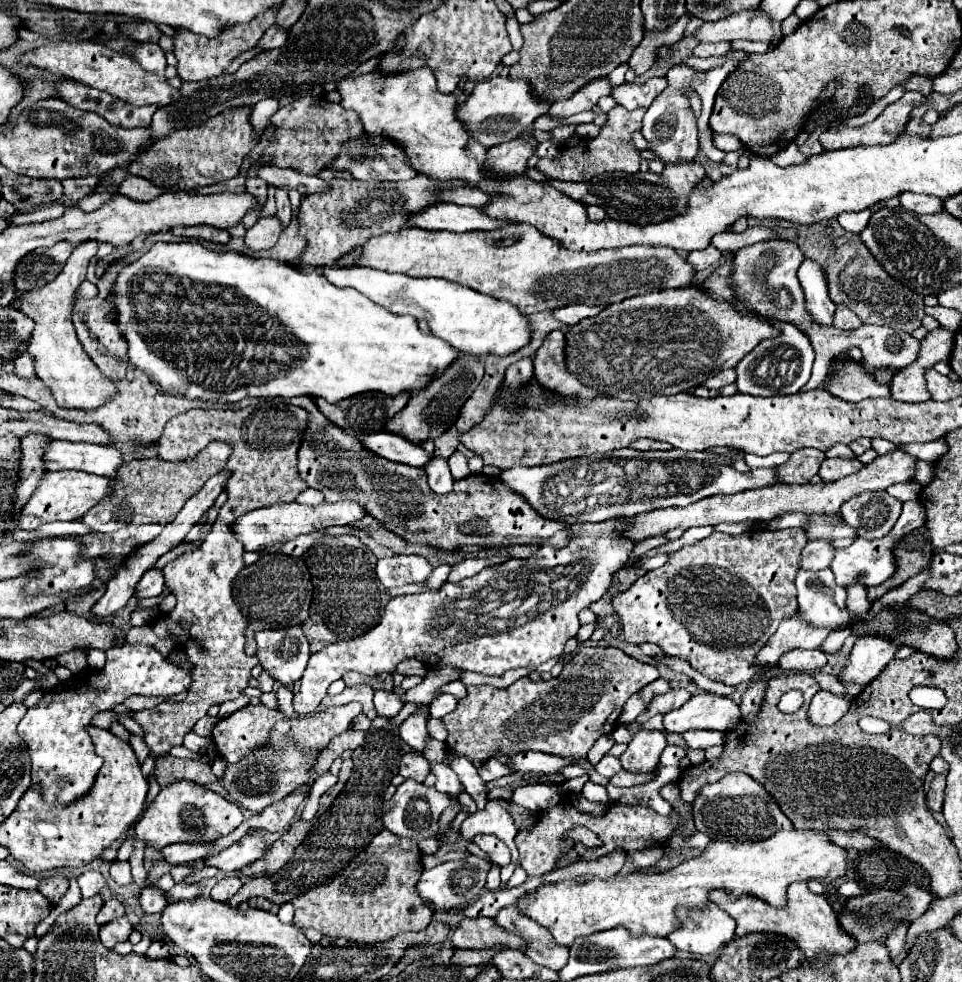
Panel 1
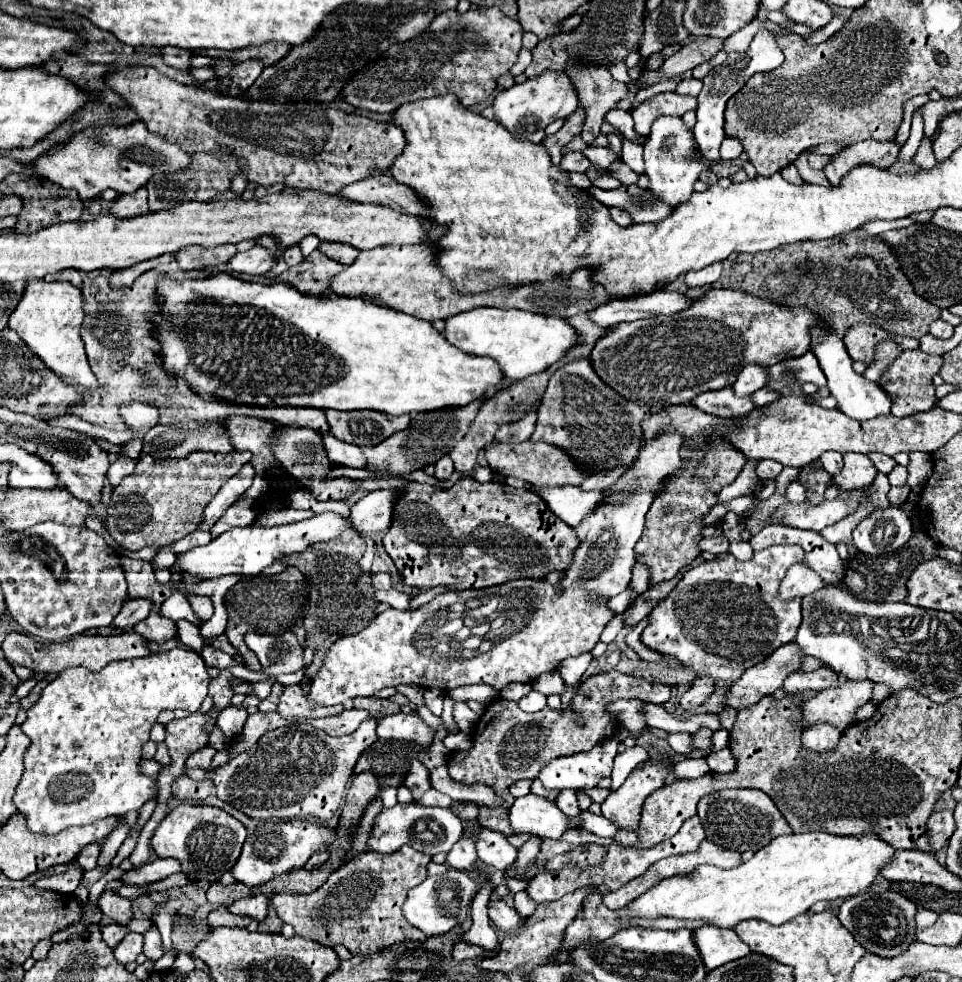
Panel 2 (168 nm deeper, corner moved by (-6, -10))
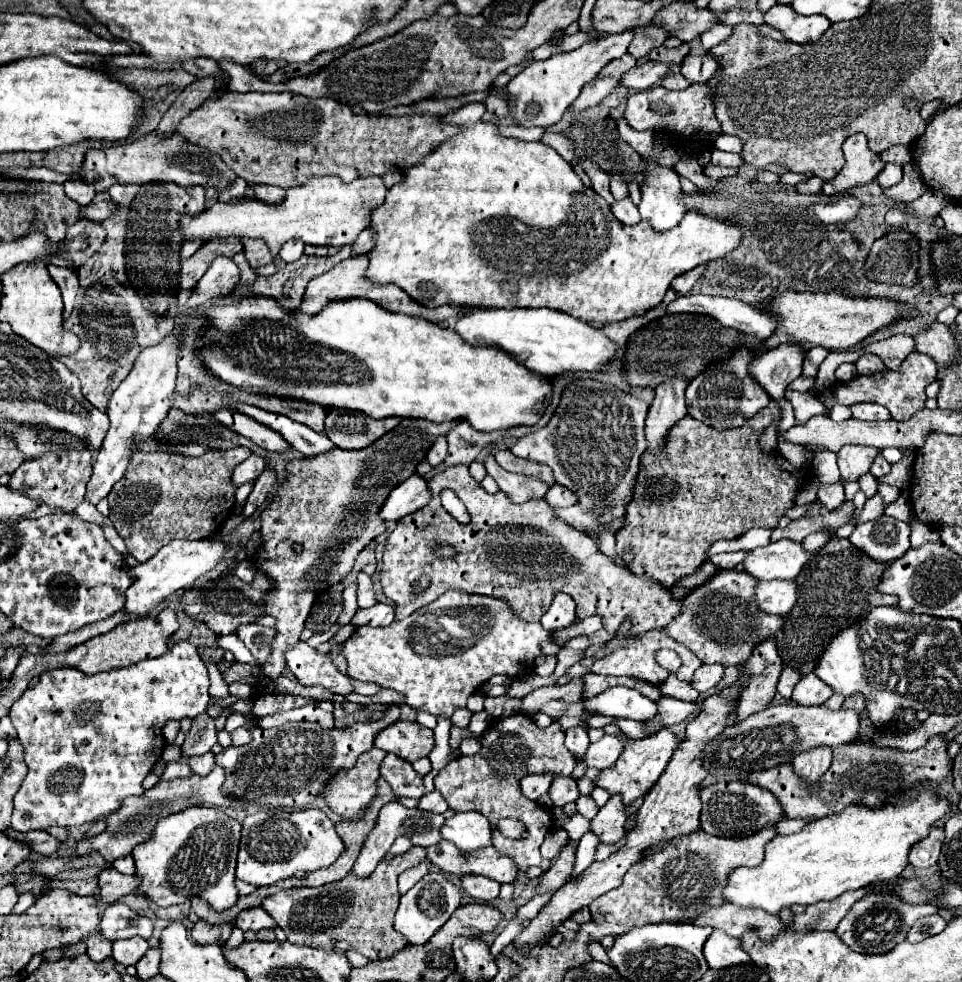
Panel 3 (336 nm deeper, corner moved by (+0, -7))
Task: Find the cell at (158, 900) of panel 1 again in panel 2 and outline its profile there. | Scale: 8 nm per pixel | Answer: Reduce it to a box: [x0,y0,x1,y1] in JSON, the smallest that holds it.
[143,925,163,961]

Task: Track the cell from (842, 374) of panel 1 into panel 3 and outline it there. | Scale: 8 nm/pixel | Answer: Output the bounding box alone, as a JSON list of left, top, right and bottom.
[851,404,891,422]

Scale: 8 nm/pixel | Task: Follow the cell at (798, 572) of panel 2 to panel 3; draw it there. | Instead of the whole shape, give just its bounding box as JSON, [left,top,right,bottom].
[755,580,797,616]

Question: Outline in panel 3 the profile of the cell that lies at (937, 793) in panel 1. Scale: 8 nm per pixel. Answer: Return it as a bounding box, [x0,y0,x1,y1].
[909,826,943,868]

